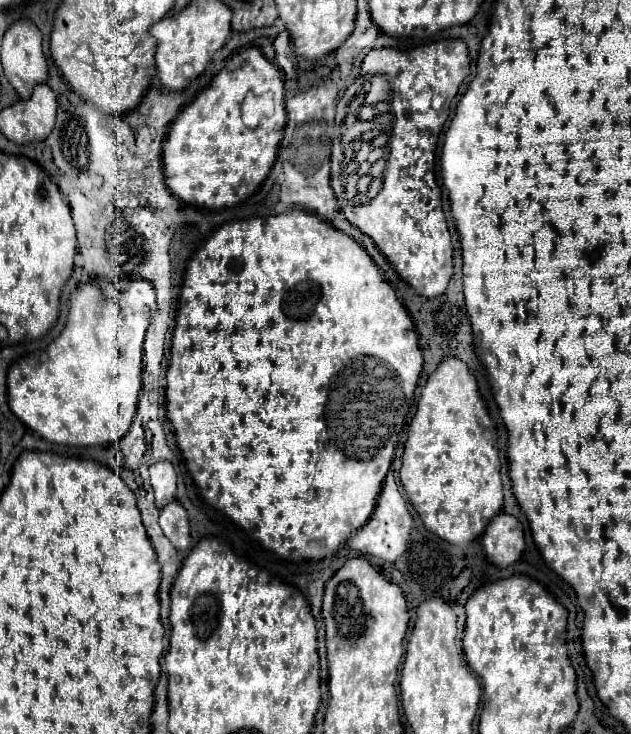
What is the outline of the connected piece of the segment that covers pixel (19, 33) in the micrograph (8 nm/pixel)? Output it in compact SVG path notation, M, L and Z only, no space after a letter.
M19 18L7 28L1 46L1 64L7 80L19 92L21 98L29 98L33 86L47 80L47 62L41 50L41 32L29 18Z

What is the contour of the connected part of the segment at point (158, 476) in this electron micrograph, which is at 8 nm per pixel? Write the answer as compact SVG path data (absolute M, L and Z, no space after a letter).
M159 460L159 462L151 464L149 466L149 480L155 490L155 504L159 508L163 508L169 500L175 498L177 474L175 474L173 464L169 460Z

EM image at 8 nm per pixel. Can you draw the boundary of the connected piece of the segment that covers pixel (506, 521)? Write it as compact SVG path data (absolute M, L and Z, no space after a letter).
M501 512L493 518L493 522L489 522L485 534L481 536L481 544L489 562L497 566L511 566L525 550L523 526L515 516Z

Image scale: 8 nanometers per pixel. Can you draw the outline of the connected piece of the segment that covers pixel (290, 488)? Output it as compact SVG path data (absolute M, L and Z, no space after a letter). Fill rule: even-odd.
M291 208L291 210L287 210L287 212L279 214L279 216L247 218L224 224L203 242L195 254L193 254L191 260L189 260L183 279L183 288L181 288L181 298L179 298L177 326L175 326L175 332L173 332L173 346L171 346L171 362L169 362L169 370L167 370L167 418L169 418L169 422L171 422L173 430L175 430L177 444L181 448L183 456L185 456L185 462L187 462L187 468L189 468L189 472L193 476L193 482L197 484L201 496L209 504L213 504L217 510L225 512L233 522L243 526L243 529L248 532L253 540L259 540L265 548L277 552L281 558L295 560L295 562L297 560L321 560L321 558L333 556L339 550L339 546L351 536L351 532L359 530L369 520L369 514L373 514L375 502L377 502L377 494L381 490L381 482L383 482L383 478L385 478L385 474L387 474L387 470L391 466L395 444L399 440L399 434L403 430L409 406L413 402L413 392L415 392L421 368L423 368L423 356L421 356L421 350L419 350L419 338L417 338L413 320L411 320L409 312L405 310L405 306L397 300L395 290L383 280L383 276L377 270L377 266L373 266L373 260L369 258L369 254L365 254L365 250L361 250L361 244L353 242L353 238L349 238L347 234L341 234L329 222L317 218L317 214L309 214L309 212L301 210L301 208ZM223 410L231 412L231 414L225 414ZM217 430L221 430L221 436L215 438L215 442L213 442L213 436L217 434Z

